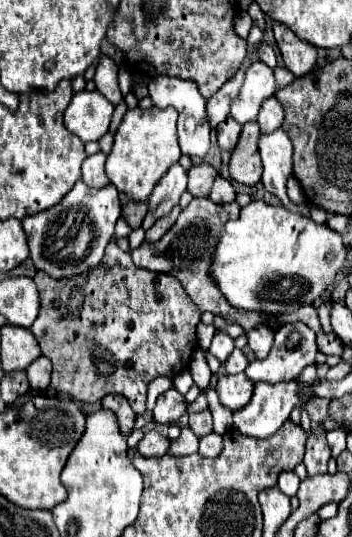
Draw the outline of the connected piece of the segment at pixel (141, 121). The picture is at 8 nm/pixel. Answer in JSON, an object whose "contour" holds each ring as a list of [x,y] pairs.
{"contour":[[[140,107],[128,109],[118,131],[114,147],[106,161],[106,173],[110,183],[120,191],[126,193],[130,199],[146,201],[152,193],[158,179],[168,171],[168,167],[180,159],[180,147],[176,139],[176,109],[148,109],[142,111]]]}

